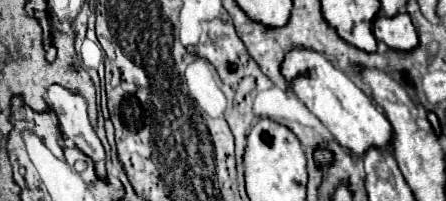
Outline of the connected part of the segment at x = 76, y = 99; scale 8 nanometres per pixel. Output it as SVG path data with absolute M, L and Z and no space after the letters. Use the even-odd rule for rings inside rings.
M51 85L45 95L47 103L57 113L57 119L61 123L61 129L67 133L67 137L95 161L95 169L99 177L105 177L105 151L103 145L95 133L95 129L89 123L87 117L87 101L83 95L73 93L71 89L63 85Z

